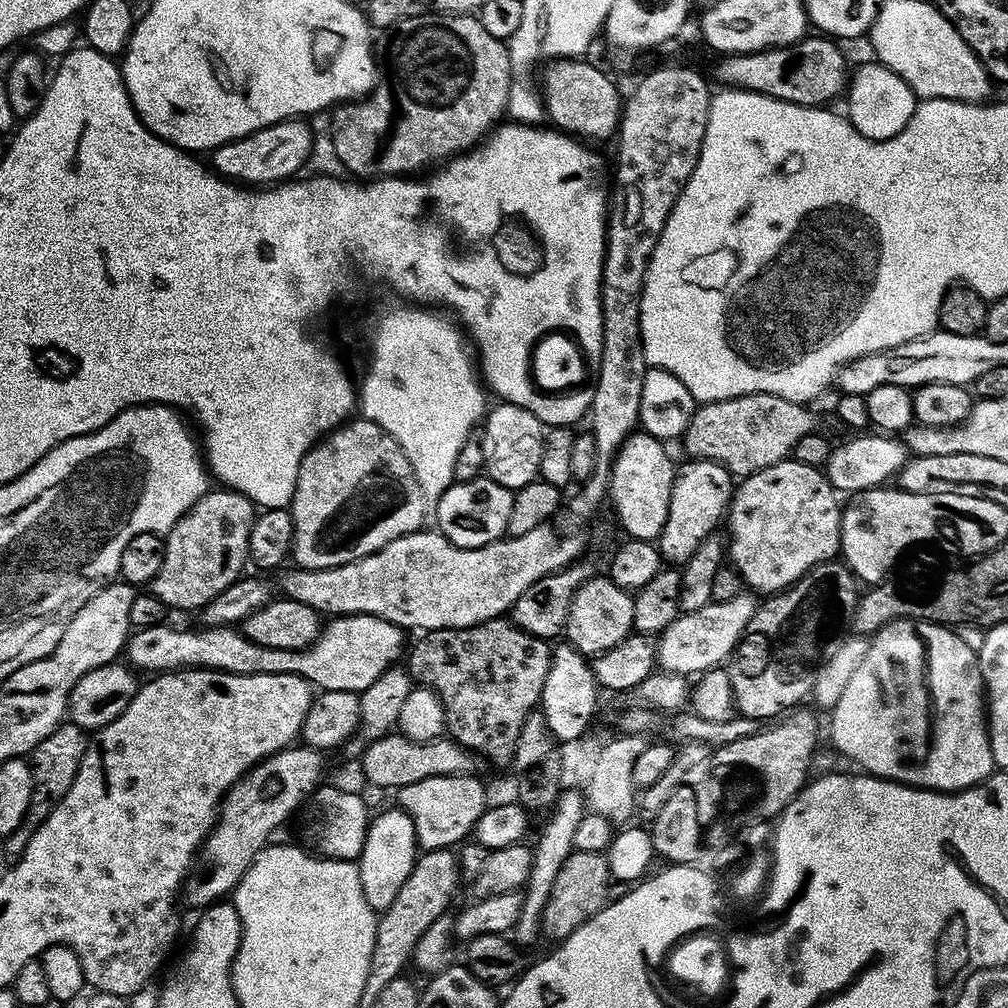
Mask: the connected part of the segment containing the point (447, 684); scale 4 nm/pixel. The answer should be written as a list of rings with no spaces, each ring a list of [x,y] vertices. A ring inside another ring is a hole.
[[[497,618],[494,620],[483,620],[480,624],[474,626],[466,626],[465,628],[430,628],[423,633],[424,636],[412,649],[407,649],[406,667],[413,681],[417,685],[425,688],[430,688],[438,694],[438,698],[444,707],[446,714],[446,722],[448,727],[446,729],[447,735],[455,740],[457,744],[461,744],[463,748],[467,748],[469,752],[475,754],[477,757],[489,760],[492,764],[504,764],[504,766],[511,765],[512,755],[516,752],[516,743],[518,742],[518,734],[522,734],[522,722],[526,722],[528,715],[534,711],[539,705],[540,695],[546,686],[546,674],[550,674],[550,666],[552,665],[552,648],[549,641],[538,638],[529,632],[523,632],[517,624],[512,623],[508,618]]]

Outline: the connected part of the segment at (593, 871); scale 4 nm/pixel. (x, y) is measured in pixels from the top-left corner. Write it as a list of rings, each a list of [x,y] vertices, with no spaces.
[[[572,851],[570,858],[562,862],[558,878],[550,889],[550,898],[546,898],[546,910],[542,910],[540,919],[541,933],[549,936],[552,942],[565,940],[578,926],[582,926],[594,914],[603,910],[610,900],[610,885],[613,883],[612,872],[608,869],[608,857],[604,852]]]

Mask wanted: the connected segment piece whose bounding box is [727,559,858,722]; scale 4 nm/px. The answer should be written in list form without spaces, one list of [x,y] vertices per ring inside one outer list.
[[[839,559],[830,560],[826,564],[817,564],[801,580],[782,592],[769,595],[765,599],[768,601],[757,607],[727,665],[730,686],[736,699],[735,711],[739,715],[768,722],[795,709],[803,701],[800,699],[803,696],[805,699],[811,693],[818,678],[818,670],[826,666],[826,661],[836,653],[838,646],[842,646],[849,635],[858,599],[856,587],[858,581],[853,576],[852,569]]]

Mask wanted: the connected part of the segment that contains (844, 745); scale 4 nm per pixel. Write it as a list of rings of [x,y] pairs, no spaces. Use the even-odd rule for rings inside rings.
[[[899,619],[890,621],[871,637],[866,658],[862,658],[862,666],[854,670],[854,678],[850,678],[842,698],[838,698],[836,707],[830,712],[832,716],[830,744],[845,761],[853,760],[860,767],[857,769],[863,770],[869,776],[878,776],[881,780],[893,780],[899,784],[909,784],[911,788],[929,788],[932,792],[961,792],[964,788],[975,788],[977,784],[983,784],[992,775],[994,771],[992,740],[988,737],[986,700],[982,695],[978,654],[966,644],[963,635],[956,633],[955,636],[952,632],[955,631],[951,627],[930,624],[927,620]]]

